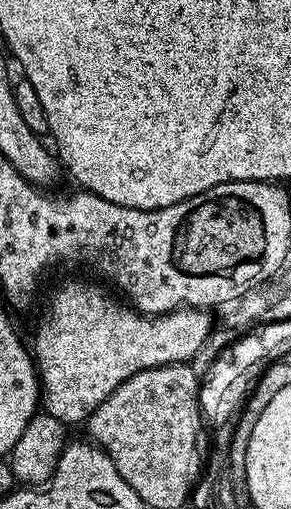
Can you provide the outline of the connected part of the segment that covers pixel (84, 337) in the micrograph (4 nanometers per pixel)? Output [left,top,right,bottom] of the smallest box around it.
[34,279,214,425]

